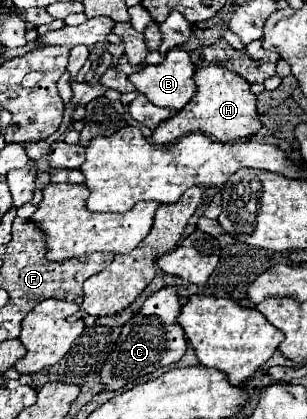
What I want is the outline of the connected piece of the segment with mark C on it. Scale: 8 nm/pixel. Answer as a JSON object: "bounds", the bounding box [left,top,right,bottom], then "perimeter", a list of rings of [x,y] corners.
{"bounds":[100,287,188,391],"perimeter":[[[164,287],[144,301],[140,313],[136,313],[122,327],[122,333],[116,341],[116,349],[110,353],[108,361],[104,363],[104,367],[100,371],[102,383],[106,385],[106,389],[120,391],[134,379],[150,375],[150,373],[182,359],[182,355],[186,353],[186,347],[188,347],[188,339],[186,339],[184,329],[176,321],[180,309],[182,309],[182,303],[180,303],[180,295],[178,295],[176,287]]]}

